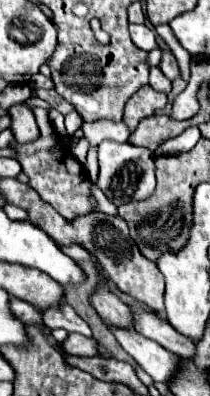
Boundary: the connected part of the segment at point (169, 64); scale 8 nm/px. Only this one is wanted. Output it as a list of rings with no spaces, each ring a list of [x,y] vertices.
[[[164,50],[162,52],[162,60],[158,64],[158,68],[162,70],[162,74],[168,78],[168,80],[174,80],[180,76],[180,70],[178,70],[178,64],[176,64],[176,58],[170,50]]]

